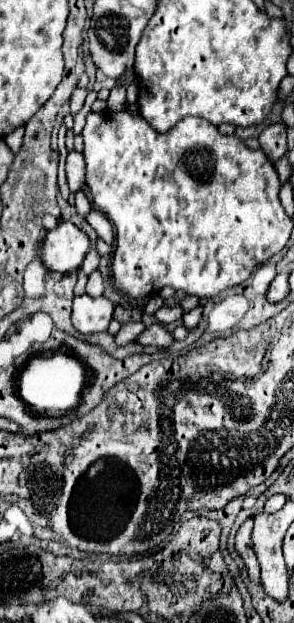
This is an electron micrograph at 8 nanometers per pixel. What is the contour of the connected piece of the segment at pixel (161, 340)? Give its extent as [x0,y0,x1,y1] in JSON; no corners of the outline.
[137,324,175,348]

